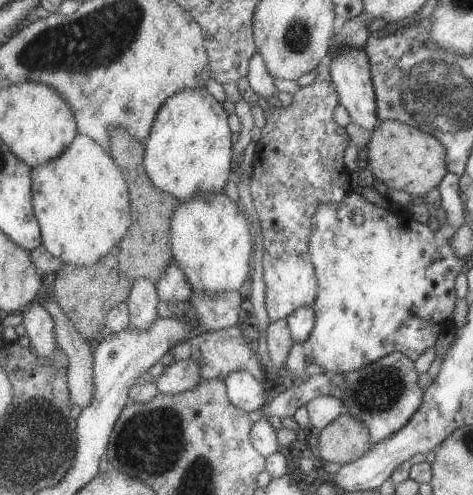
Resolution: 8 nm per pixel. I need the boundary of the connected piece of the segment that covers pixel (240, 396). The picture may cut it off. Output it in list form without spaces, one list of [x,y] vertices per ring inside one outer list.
[[[240,370],[228,374],[224,379],[230,403],[249,413],[262,408],[265,404],[266,386],[250,372]]]

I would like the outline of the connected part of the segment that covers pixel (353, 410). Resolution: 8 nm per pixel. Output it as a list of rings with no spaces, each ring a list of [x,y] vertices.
[[[396,351],[358,370],[342,374],[346,382],[343,405],[348,408],[348,415],[366,424],[372,447],[402,430],[418,412],[424,394],[418,385],[419,376],[414,363],[406,354]]]

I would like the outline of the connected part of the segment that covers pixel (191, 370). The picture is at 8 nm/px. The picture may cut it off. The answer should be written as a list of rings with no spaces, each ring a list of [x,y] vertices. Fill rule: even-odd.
[[[180,360],[165,368],[162,375],[157,378],[156,384],[159,393],[176,395],[190,391],[196,384],[204,380],[198,362]]]

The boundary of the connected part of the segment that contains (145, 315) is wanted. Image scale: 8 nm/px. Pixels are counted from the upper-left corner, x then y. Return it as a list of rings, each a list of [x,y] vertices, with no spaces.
[[[138,278],[132,282],[127,306],[130,312],[129,327],[146,330],[158,318],[158,292],[154,283],[148,279]]]

